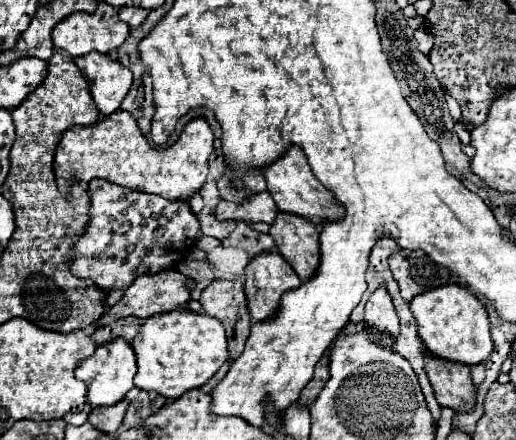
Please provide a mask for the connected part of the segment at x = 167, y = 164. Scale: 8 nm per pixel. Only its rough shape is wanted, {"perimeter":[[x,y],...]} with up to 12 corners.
{"perimeter":[[129,112],[67,130],[63,198],[95,178],[189,200],[213,152],[203,118],[151,148]]}

